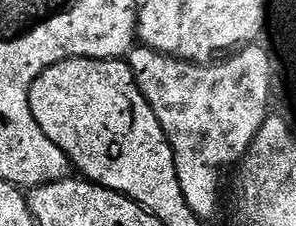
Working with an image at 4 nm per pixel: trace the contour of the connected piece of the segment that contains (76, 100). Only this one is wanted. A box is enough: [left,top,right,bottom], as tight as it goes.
[30,57,177,197]

